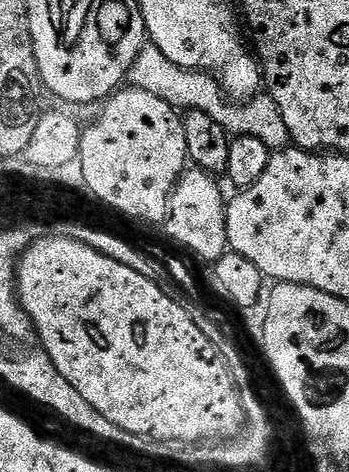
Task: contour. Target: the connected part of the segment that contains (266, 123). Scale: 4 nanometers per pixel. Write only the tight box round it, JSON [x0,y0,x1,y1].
[125,42,290,150]

